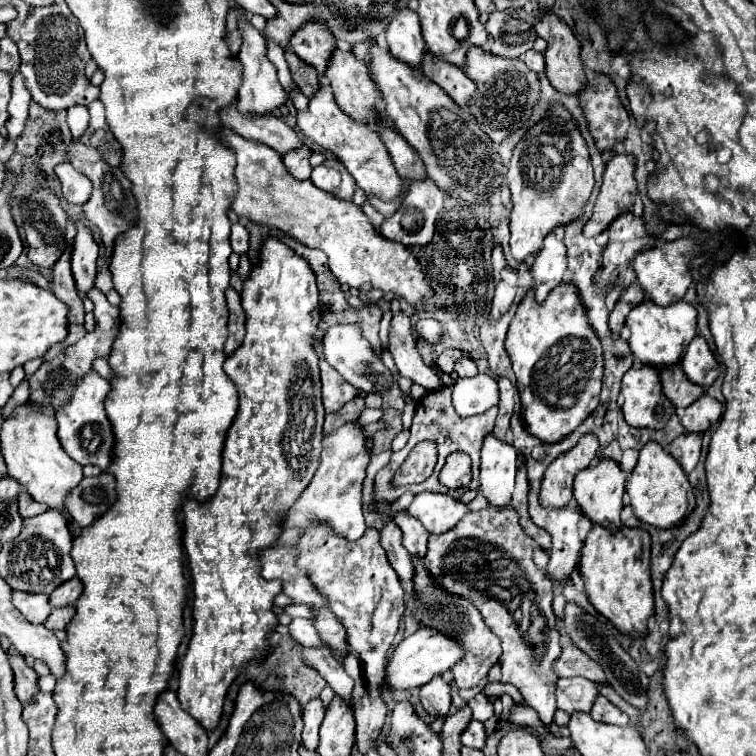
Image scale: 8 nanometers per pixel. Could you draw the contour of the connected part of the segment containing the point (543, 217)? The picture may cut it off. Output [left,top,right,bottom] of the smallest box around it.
[506,103,594,261]

